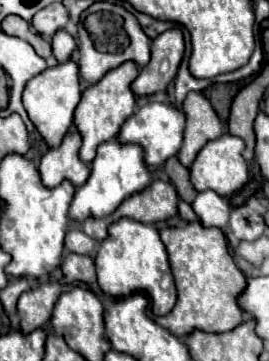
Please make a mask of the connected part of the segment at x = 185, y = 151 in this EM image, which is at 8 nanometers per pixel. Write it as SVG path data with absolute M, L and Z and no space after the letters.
M191 93L185 99L185 133L183 145L177 153L181 165L189 167L195 155L207 141L219 139L223 135L223 125L215 115L209 99L203 93Z

